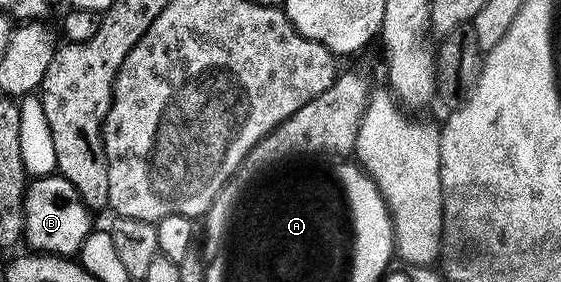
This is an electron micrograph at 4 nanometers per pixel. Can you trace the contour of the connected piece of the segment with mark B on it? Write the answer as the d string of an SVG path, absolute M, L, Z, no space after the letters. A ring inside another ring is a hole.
M58 175L34 178L27 186L27 194L23 196L23 241L31 244L30 248L36 253L74 258L87 236L93 231L91 217L93 217L92 210L88 209L87 204L79 198L73 183Z

